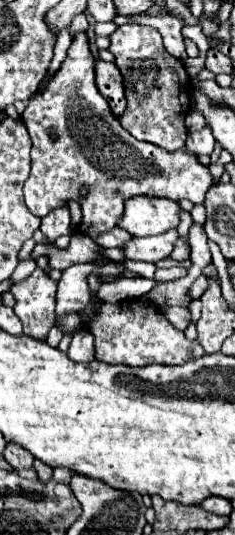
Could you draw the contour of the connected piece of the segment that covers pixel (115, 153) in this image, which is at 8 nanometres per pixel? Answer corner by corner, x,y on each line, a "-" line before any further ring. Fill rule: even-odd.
84,32
72,40
68,56
56,76
40,94
30,98
22,120
32,138
32,172
24,184
24,200
34,216
42,218
50,214
50,210
76,200
82,208
82,224
78,232
94,240
118,226
118,218
122,218
124,214
124,202
134,196
156,196
156,192
166,192
166,198
174,202
188,198
194,204
204,204
204,194
208,192
212,182
210,170
202,166
196,156
186,154
184,148
166,152
154,144
136,140
120,126
118,118
112,114
108,102
100,96
94,84
94,58
90,54
88,38

